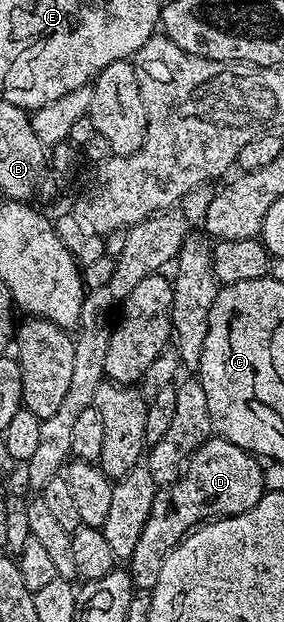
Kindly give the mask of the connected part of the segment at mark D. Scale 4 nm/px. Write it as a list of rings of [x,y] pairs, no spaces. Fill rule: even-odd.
[[[211,437],[199,445],[179,481],[170,487],[160,488],[151,505],[147,525],[143,525],[143,533],[139,533],[139,542],[135,544],[135,553],[131,553],[127,561],[134,588],[141,593],[152,592],[163,570],[163,561],[191,529],[214,519],[247,513],[259,505],[265,493],[265,467],[258,456],[220,437]]]

